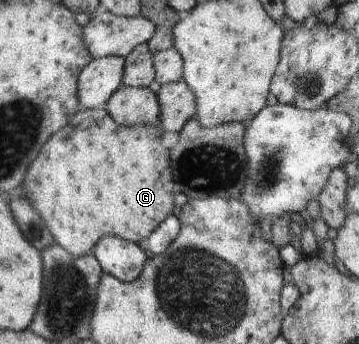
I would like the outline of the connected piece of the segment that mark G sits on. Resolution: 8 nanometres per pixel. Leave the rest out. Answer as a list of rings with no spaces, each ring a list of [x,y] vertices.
[[[83,108],[78,111],[78,118],[66,126],[66,130],[60,130],[54,138],[50,138],[50,142],[46,142],[46,150],[42,150],[42,154],[34,160],[34,166],[30,166],[30,174],[26,174],[22,190],[24,196],[34,202],[38,214],[46,218],[46,226],[50,226],[50,232],[58,238],[58,244],[66,246],[70,254],[75,257],[89,255],[94,244],[106,234],[142,242],[170,216],[174,208],[172,176],[174,192],[178,192],[178,174],[174,174],[174,150],[168,156],[160,129],[160,125],[118,126],[105,108]]]

